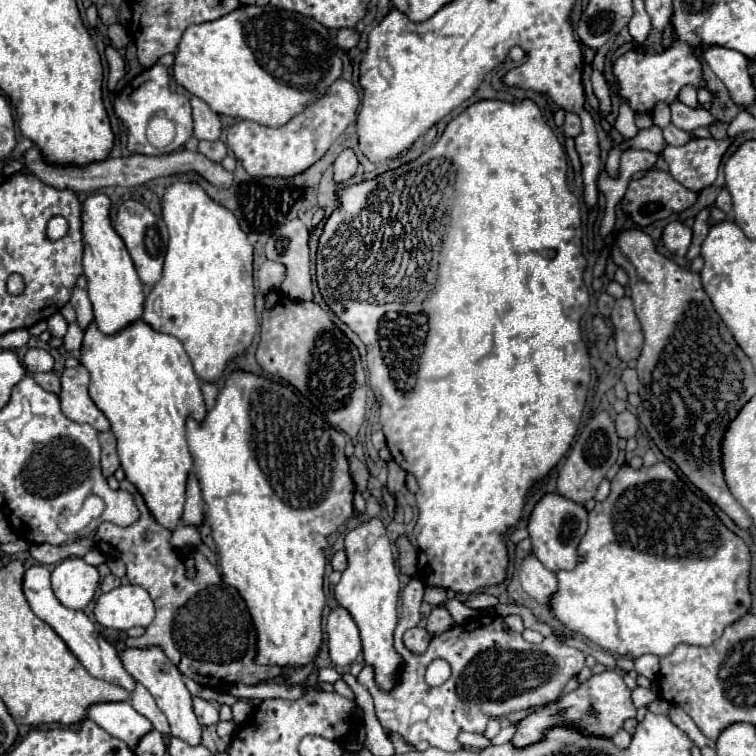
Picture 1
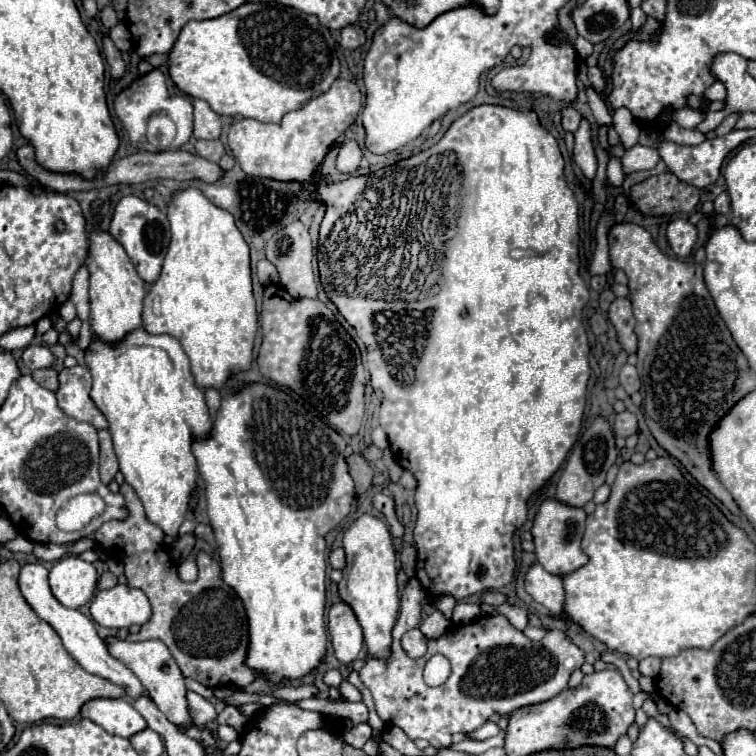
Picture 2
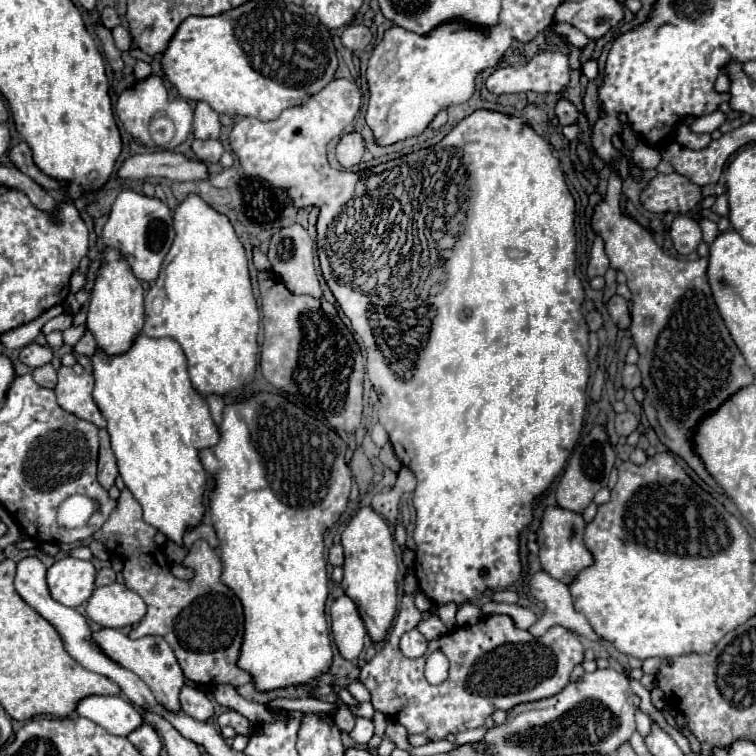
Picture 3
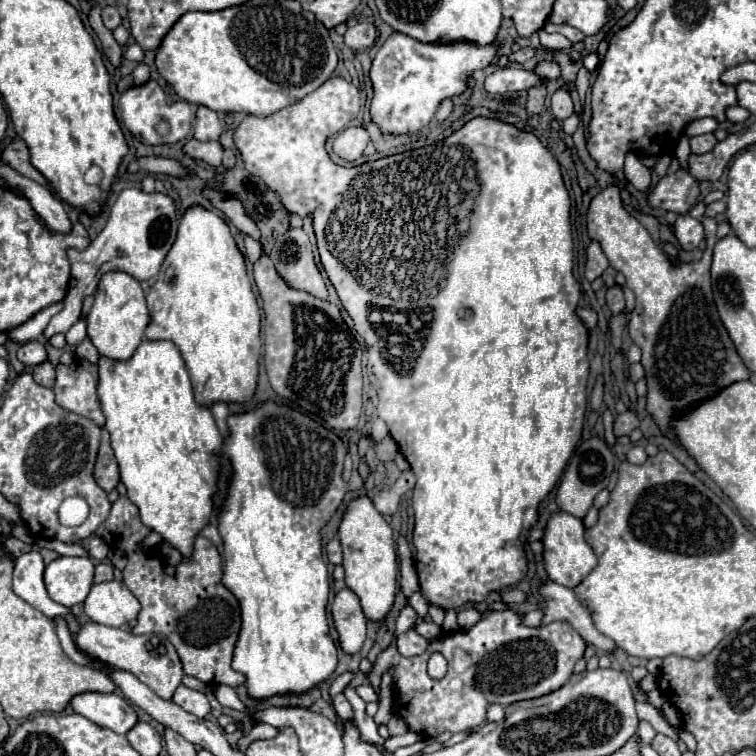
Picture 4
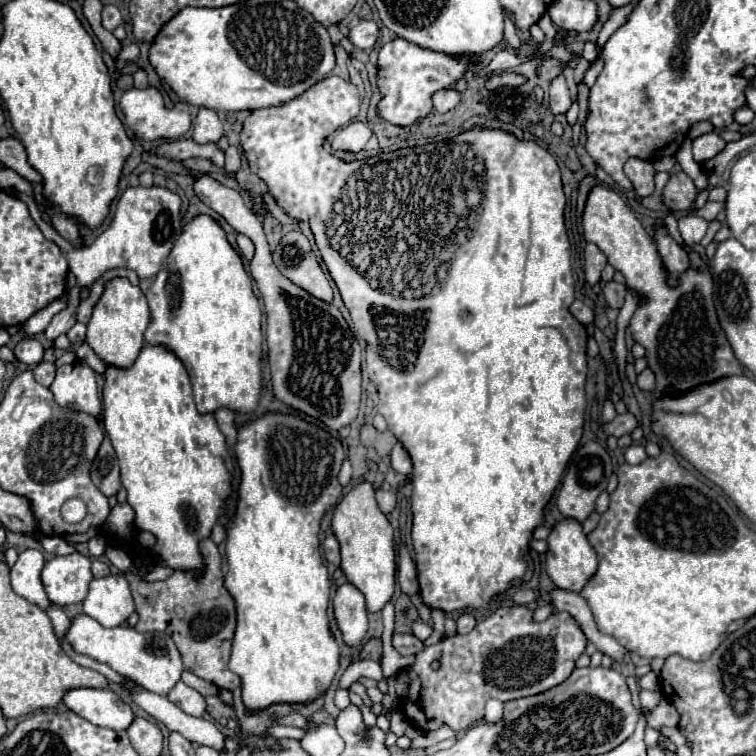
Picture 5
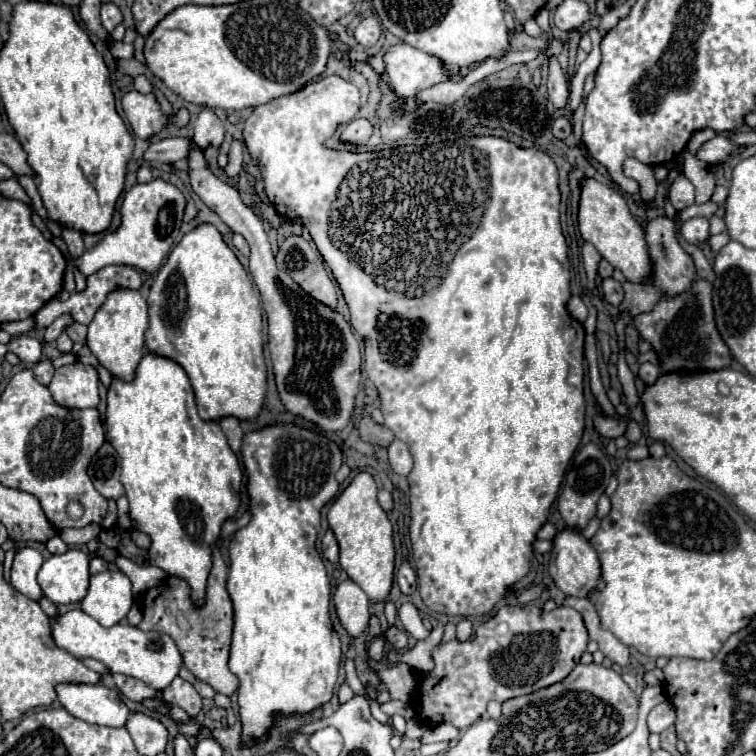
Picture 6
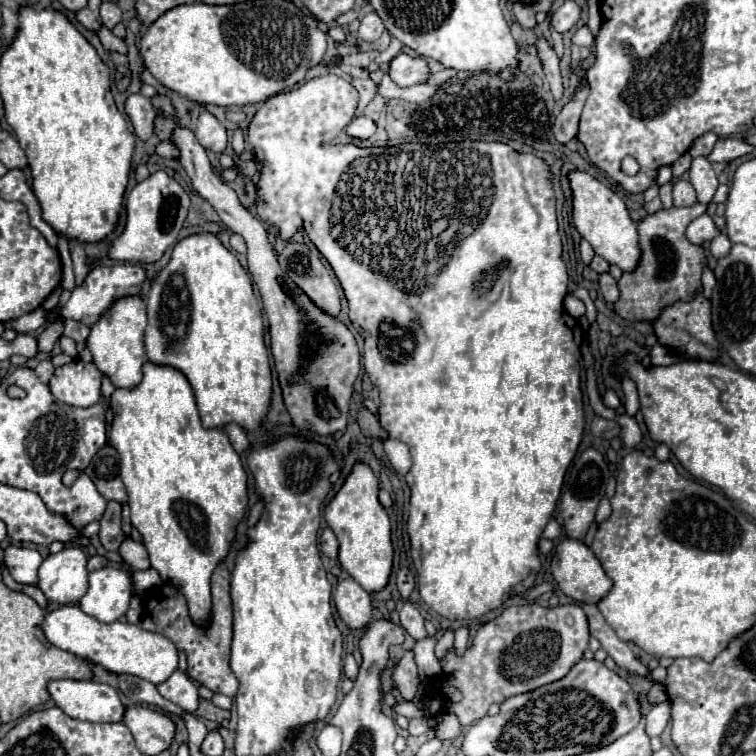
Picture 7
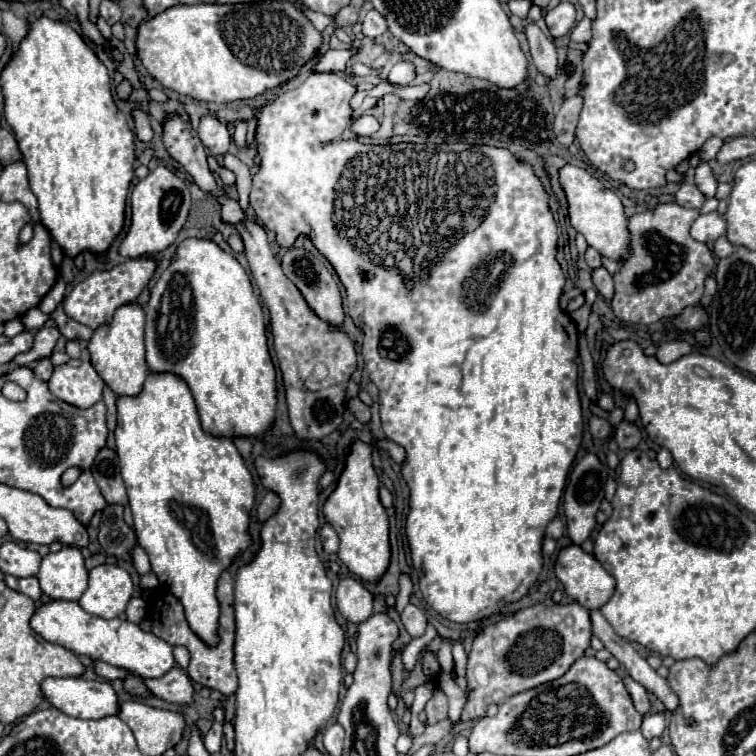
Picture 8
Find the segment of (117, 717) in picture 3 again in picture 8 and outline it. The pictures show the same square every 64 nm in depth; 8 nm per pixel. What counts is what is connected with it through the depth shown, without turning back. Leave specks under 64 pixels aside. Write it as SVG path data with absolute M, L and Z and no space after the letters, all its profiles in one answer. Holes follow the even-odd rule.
M46 678L42 682L44 698L58 710L62 710L68 716L74 718L104 718L118 712L118 698L114 688L108 682L96 682L96 680L84 680L84 678Z

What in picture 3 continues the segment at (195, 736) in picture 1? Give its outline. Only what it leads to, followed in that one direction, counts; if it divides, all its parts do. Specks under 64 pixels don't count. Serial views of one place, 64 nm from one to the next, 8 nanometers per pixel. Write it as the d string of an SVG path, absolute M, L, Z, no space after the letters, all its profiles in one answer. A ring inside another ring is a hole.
M100 628L94 630L90 640L94 644L98 644L98 648L116 664L132 670L142 682L146 682L152 690L152 694L156 696L156 700L166 708L166 710L180 710L180 702L178 702L178 692L184 686L184 674L182 668L172 652L172 648L168 646L168 642L162 636L144 636L138 640L128 638L124 632L114 630L114 628Z

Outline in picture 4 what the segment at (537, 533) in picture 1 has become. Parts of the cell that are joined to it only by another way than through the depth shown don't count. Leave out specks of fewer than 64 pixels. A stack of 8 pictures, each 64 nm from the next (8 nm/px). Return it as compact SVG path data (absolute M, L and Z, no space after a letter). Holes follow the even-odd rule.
M558 512L550 518L546 532L544 532L544 568L552 582L562 584L566 588L576 588L596 566L596 554L584 540L586 528L582 526L580 518L574 518L572 514Z

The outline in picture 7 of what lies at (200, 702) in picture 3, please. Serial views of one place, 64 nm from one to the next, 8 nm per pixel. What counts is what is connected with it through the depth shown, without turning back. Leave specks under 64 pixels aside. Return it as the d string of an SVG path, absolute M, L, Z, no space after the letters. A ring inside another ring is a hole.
M176 670L166 682L158 684L156 688L166 700L178 704L186 712L194 712L198 708L198 690L186 672Z

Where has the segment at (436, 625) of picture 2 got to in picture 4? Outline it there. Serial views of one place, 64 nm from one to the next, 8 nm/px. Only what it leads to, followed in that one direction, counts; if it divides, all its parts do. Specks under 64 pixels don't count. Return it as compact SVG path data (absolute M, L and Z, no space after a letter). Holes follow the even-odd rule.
M422 620L422 622L418 622L418 624L414 626L414 630L416 630L420 636L424 636L424 638L428 640L428 638L434 638L434 636L438 634L440 628L438 628L434 622L426 622L426 620Z

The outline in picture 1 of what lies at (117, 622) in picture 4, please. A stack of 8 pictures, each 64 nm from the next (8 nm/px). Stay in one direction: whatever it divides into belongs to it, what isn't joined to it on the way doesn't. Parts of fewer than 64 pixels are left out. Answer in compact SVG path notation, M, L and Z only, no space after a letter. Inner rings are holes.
M128 584L100 594L94 606L94 616L104 628L122 632L132 626L146 628L154 620L154 604L144 588Z

